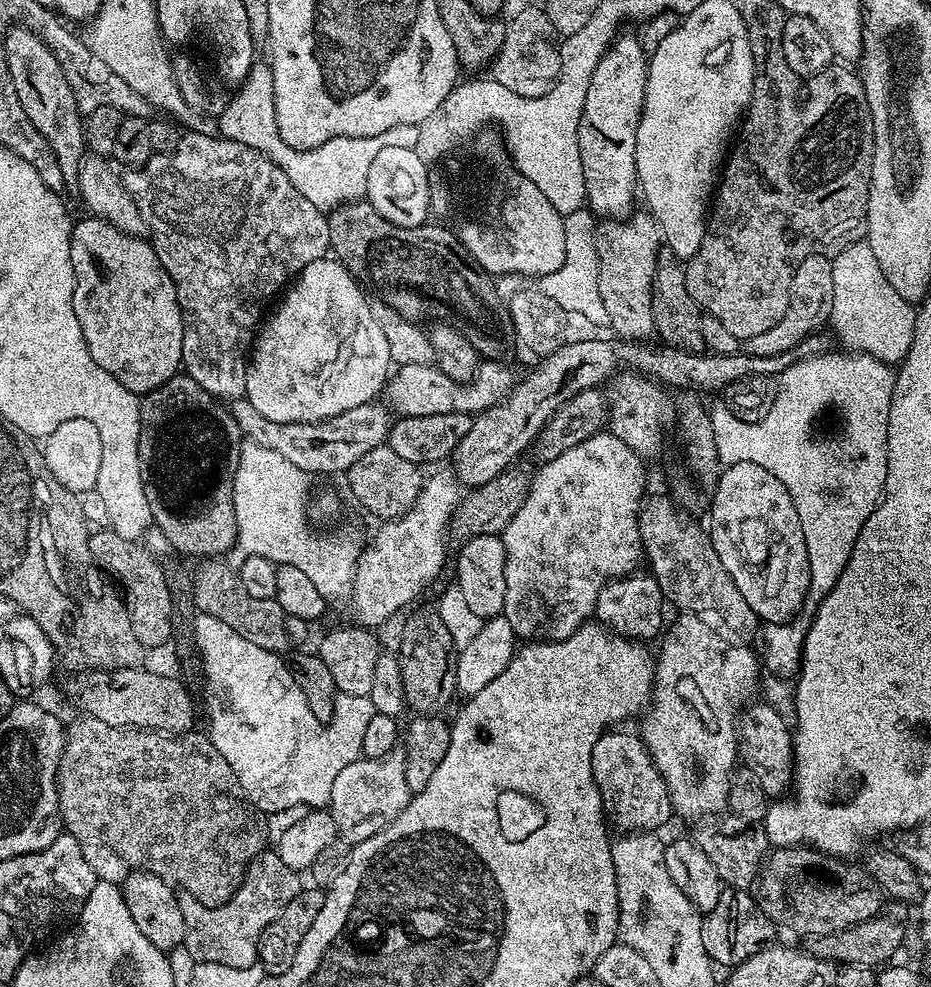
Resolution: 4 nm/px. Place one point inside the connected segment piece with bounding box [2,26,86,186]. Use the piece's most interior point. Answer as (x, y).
(46, 101)

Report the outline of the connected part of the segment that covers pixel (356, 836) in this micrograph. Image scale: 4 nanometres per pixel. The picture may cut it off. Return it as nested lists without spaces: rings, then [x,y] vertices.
[[[397,746],[380,759],[361,758],[340,770],[334,780],[328,811],[334,818],[337,835],[349,844],[360,844],[380,833],[411,800],[406,786],[405,752]]]

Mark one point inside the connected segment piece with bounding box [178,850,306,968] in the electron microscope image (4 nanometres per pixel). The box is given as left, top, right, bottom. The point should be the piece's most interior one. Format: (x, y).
(229, 934)

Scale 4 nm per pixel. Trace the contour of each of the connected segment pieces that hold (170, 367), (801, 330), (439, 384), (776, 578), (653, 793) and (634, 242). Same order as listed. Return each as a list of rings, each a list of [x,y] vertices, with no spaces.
[[[92,222],[85,228],[77,227],[72,233],[70,258],[74,294],[74,314],[82,326],[90,358],[102,366],[126,390],[137,394],[153,392],[181,371],[184,358],[184,319],[182,301],[176,283],[162,266],[155,248],[147,239],[131,236],[106,222]]]
[[[823,255],[807,256],[798,266],[798,270],[794,270],[794,282],[790,282],[790,302],[786,306],[786,314],[782,314],[782,318],[778,318],[778,322],[774,326],[770,326],[770,330],[766,330],[766,334],[754,334],[754,338],[747,340],[747,355],[770,358],[774,354],[793,351],[807,336],[819,333],[823,329],[820,327],[823,324],[825,327],[831,321],[834,306],[834,270],[832,260],[827,255],[824,255],[825,257]]]
[[[484,360],[466,384],[458,384],[455,380],[446,378],[440,368],[430,364],[401,364],[387,381],[386,404],[399,417],[451,412],[479,414],[504,399],[513,387],[512,372],[500,360]]]
[[[729,464],[720,472],[720,480],[710,496],[710,501],[712,545],[718,558],[722,558],[722,566],[726,566],[726,574],[734,578],[734,586],[738,586],[738,590],[742,590],[742,598],[750,602],[750,610],[754,610],[754,614],[761,621],[768,620],[769,625],[791,621],[791,616],[803,606],[804,600],[806,604],[809,599],[808,555],[802,534],[802,522],[798,522],[798,510],[794,510],[794,502],[786,486],[782,486],[782,482],[778,482],[778,478],[770,474],[770,470],[757,464]]]
[[[620,730],[605,731],[592,751],[592,780],[604,803],[607,823],[624,834],[656,830],[674,816],[666,784],[639,735],[616,731]]]
[[[644,210],[623,218],[604,218],[595,225],[592,242],[598,254],[598,294],[606,306],[610,328],[628,342],[640,342],[655,333],[652,317],[652,279],[656,254],[662,247],[658,225]]]

